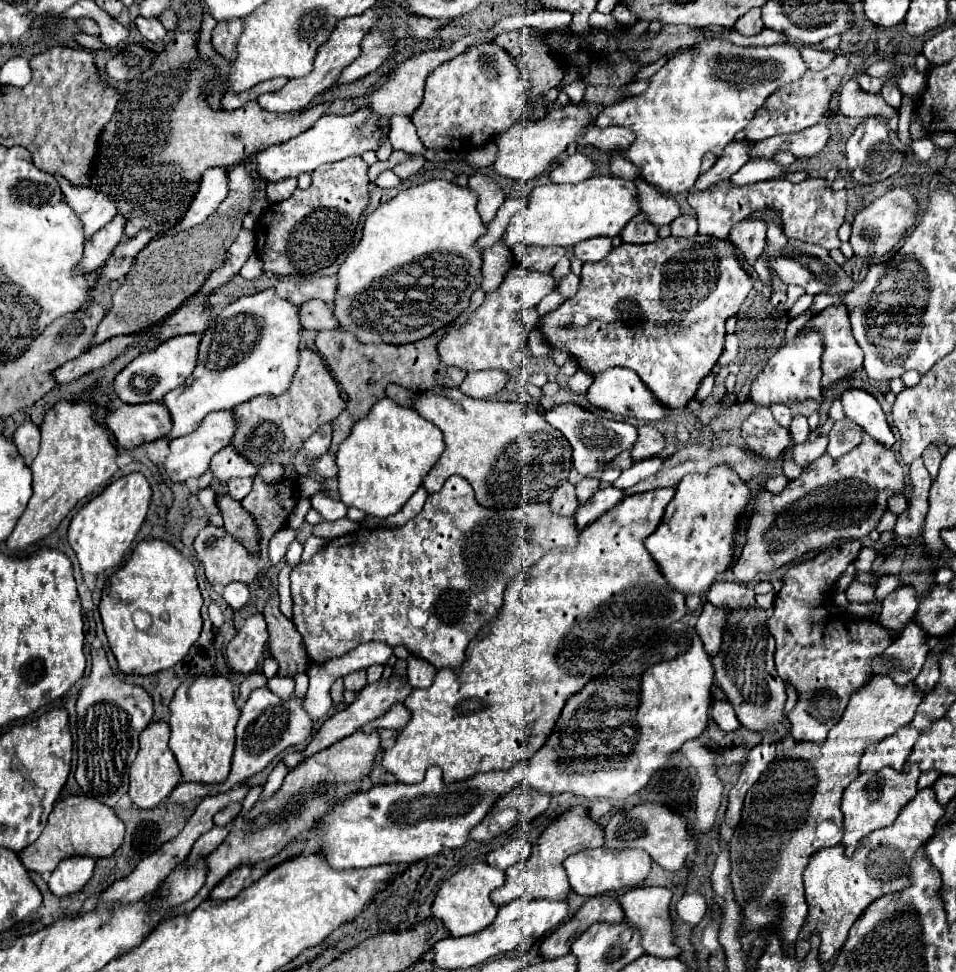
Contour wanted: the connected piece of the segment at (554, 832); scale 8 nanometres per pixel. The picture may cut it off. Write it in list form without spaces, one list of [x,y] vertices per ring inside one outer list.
[[[584,806],[570,808],[542,832],[538,842],[532,846],[532,856],[528,860],[522,860],[506,870],[506,882],[502,888],[496,888],[492,892],[492,902],[500,908],[524,896],[526,892],[532,896],[532,900],[566,900],[570,884],[566,878],[564,860],[576,852],[588,848],[600,848],[602,844],[604,844],[604,832],[594,820],[590,820],[588,810]]]

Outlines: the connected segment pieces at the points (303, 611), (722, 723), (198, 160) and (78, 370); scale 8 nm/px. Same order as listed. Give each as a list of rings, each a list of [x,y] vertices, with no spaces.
[[[450,476],[450,480],[442,486],[440,492],[428,496],[428,500],[424,504],[424,510],[416,518],[406,522],[402,528],[374,528],[374,530],[360,528],[358,532],[352,532],[352,534],[342,536],[342,538],[330,540],[320,552],[316,552],[312,556],[310,562],[300,562],[294,568],[292,576],[290,576],[290,580],[292,580],[292,598],[294,598],[294,610],[292,610],[294,612],[294,626],[302,634],[304,646],[308,646],[306,650],[308,650],[310,660],[316,662],[316,664],[324,664],[328,660],[342,658],[346,652],[350,652],[350,648],[354,648],[358,644],[364,644],[364,642],[370,642],[370,640],[380,640],[380,642],[386,642],[392,648],[404,644],[412,656],[420,656],[420,658],[428,660],[438,670],[440,668],[460,668],[464,658],[466,658],[466,646],[470,644],[470,640],[476,636],[476,632],[488,620],[492,620],[498,614],[498,610],[502,606],[502,594],[494,594],[494,586],[496,586],[496,590],[500,590],[500,586],[504,588],[508,582],[512,582],[516,578],[516,574],[522,568],[528,568],[530,564],[540,560],[550,548],[574,546],[576,542],[578,542],[576,520],[568,518],[568,516],[554,514],[548,508],[548,504],[526,504],[522,508],[496,510],[494,512],[494,510],[488,510],[488,508],[480,506],[474,500],[474,490],[472,490],[472,486],[464,478]]]
[[[714,702],[712,704],[712,720],[726,732],[730,730],[736,730],[740,726],[736,714],[734,714],[734,708],[730,702]]]
[[[192,32],[176,34],[162,52],[152,52],[152,64],[136,80],[128,82],[128,90],[120,96],[116,112],[98,140],[90,188],[118,202],[118,214],[126,220],[124,234],[130,238],[142,228],[162,230],[174,226],[196,194],[206,168],[232,166],[246,160],[252,152],[282,144],[312,128],[324,114],[352,114],[350,100],[318,104],[306,112],[292,114],[272,114],[256,102],[232,112],[214,112],[200,98],[200,88],[216,72],[208,62],[198,60],[196,40]]]
[[[120,336],[120,338],[112,338],[106,344],[100,346],[92,346],[92,350],[84,352],[82,356],[68,360],[66,364],[62,364],[60,368],[56,368],[52,372],[54,380],[58,384],[66,384],[72,382],[74,378],[80,378],[82,374],[88,374],[92,370],[98,370],[106,364],[110,364],[118,354],[122,354],[130,344],[132,344],[132,336]]]

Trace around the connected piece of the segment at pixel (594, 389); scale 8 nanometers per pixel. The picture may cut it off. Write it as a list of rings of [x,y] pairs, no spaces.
[[[608,368],[608,372],[600,372],[600,376],[594,376],[594,382],[590,384],[586,396],[592,406],[610,410],[620,416],[632,416],[632,418],[650,420],[650,422],[670,418],[670,412],[662,404],[658,404],[656,398],[652,398],[652,392],[648,392],[648,388],[630,368]]]

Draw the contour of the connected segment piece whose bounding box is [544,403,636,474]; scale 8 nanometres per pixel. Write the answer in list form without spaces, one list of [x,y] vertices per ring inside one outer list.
[[[566,403],[554,406],[545,411],[544,420],[558,428],[558,432],[562,432],[564,438],[568,438],[570,446],[572,446],[572,460],[574,460],[574,468],[580,474],[592,474],[602,470],[604,462],[612,460],[614,456],[618,456],[624,450],[630,450],[632,444],[636,442],[636,428],[628,422],[616,422],[616,420],[606,420],[586,408],[582,408],[574,403]]]

